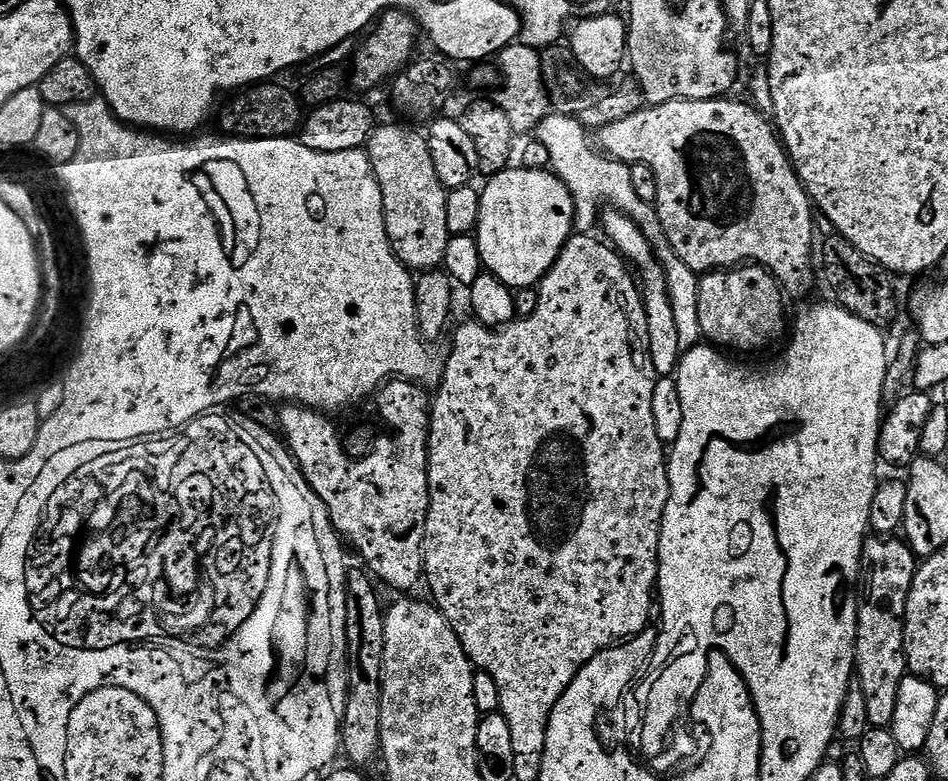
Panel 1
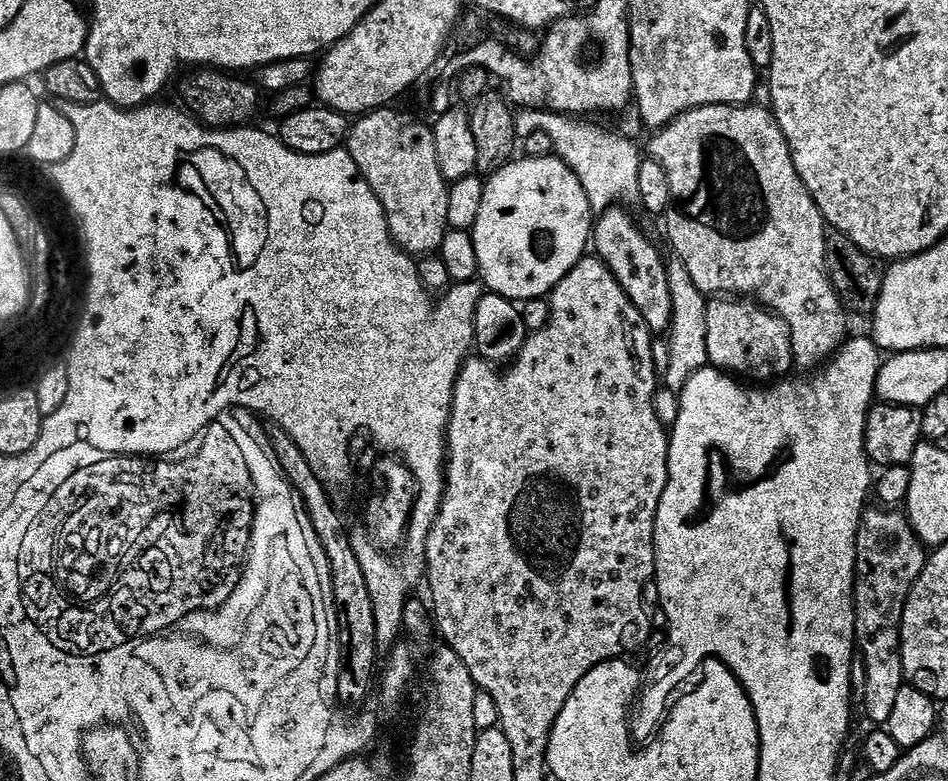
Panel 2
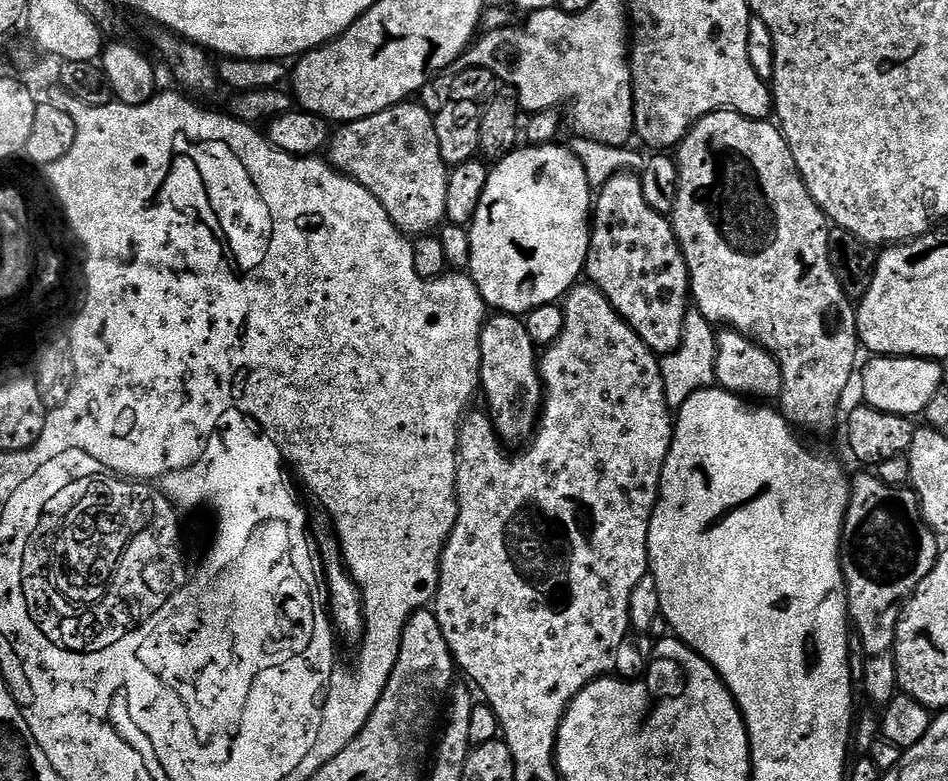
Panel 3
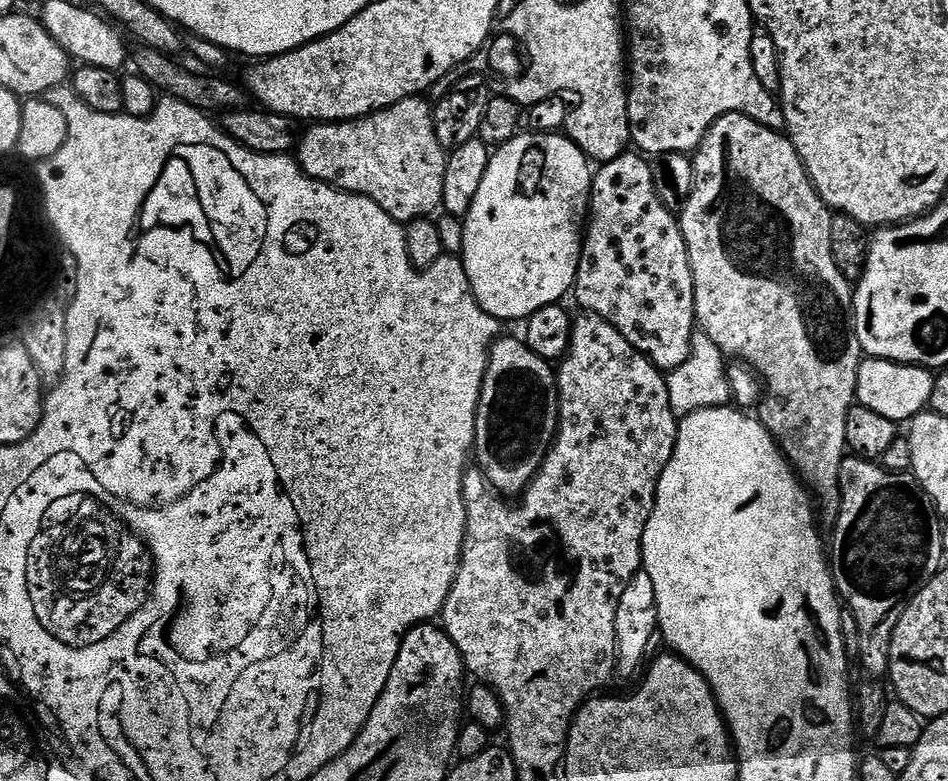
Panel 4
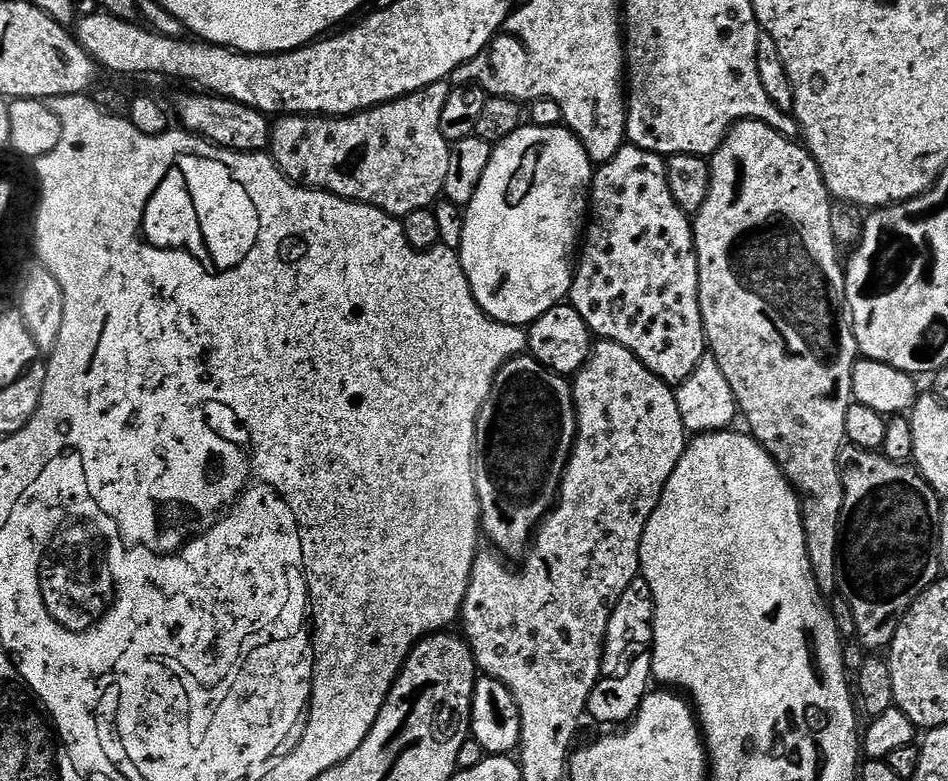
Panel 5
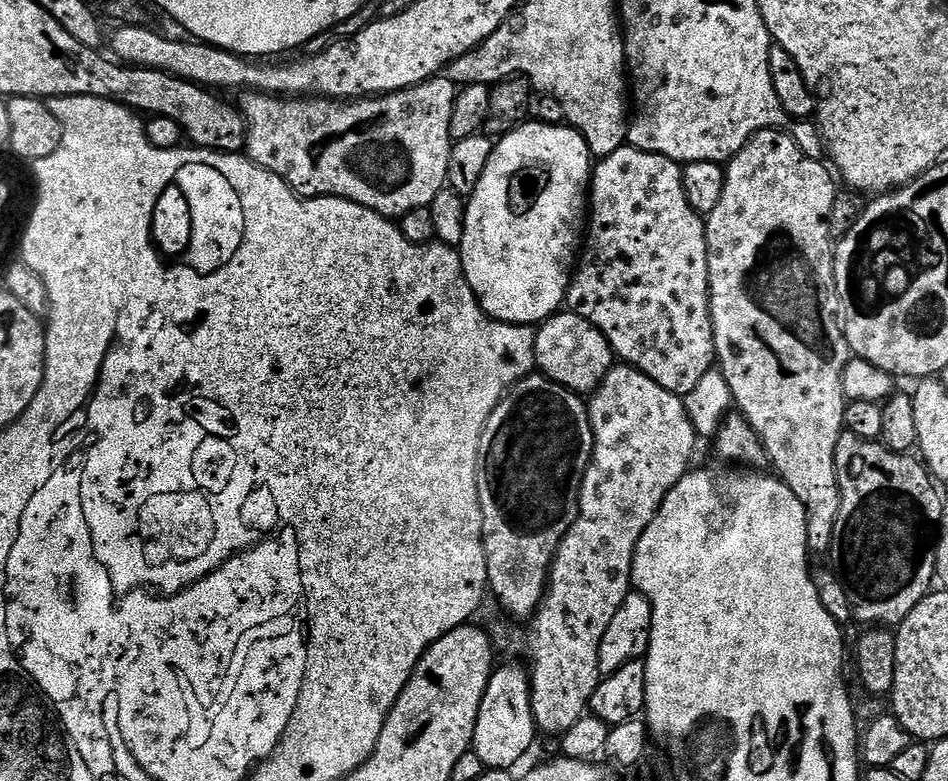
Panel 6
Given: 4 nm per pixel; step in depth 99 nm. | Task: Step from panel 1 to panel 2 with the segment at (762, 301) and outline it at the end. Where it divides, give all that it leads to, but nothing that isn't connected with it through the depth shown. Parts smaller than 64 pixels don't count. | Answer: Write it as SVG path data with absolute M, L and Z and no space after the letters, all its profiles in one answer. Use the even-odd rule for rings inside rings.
M716 298L706 314L708 363L744 382L780 382L791 368L792 335L782 317L752 298Z

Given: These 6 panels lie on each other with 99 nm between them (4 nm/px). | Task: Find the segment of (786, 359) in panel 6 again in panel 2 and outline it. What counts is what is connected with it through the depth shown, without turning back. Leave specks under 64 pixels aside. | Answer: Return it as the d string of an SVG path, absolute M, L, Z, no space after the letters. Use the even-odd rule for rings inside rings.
M715 104L705 108L695 108L684 112L673 124L667 124L659 129L656 136L646 144L646 152L651 159L657 160L666 170L666 176L670 178L670 190L672 191L672 207L667 213L668 240L672 243L675 259L680 260L686 266L690 278L694 278L694 286L705 298L716 298L721 294L727 294L732 298L755 298L763 304L769 312L783 318L792 335L792 355L795 363L804 368L819 369L821 365L832 359L840 351L845 343L848 332L848 320L846 309L840 303L840 295L834 290L834 286L828 277L826 266L826 246L828 245L829 229L826 227L824 215L818 210L814 198L808 187L802 182L798 170L794 166L794 158L782 130L778 126L775 116L767 107L737 106L734 104Z

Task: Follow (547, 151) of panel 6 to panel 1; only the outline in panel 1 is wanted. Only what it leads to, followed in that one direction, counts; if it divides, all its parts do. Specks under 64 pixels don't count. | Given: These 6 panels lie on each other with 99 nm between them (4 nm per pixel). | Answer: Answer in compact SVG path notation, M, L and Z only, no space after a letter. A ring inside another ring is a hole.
M509 166L485 184L488 185L483 185L480 193L480 221L474 233L485 269L513 290L539 285L562 254L566 242L574 235L575 202L570 190L551 170L526 169L521 166Z

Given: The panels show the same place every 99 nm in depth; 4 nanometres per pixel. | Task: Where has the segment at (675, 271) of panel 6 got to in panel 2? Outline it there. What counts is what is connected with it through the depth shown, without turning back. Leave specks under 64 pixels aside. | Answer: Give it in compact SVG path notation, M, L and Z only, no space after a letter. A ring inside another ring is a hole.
M627 207L608 208L599 215L594 224L594 252L618 278L648 329L654 334L664 334L671 329L674 310L666 256L660 253L659 246L640 229L639 222L624 208Z

